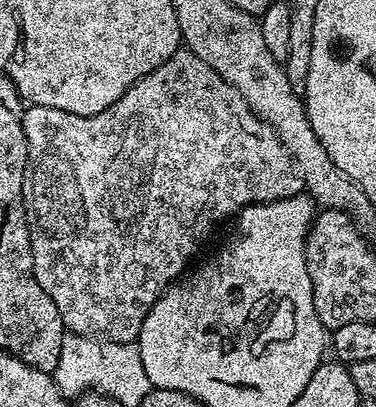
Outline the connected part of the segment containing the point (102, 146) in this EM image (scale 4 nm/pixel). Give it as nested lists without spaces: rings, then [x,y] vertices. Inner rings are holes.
[[[184,47],[171,55],[169,61],[155,67],[155,71],[136,81],[114,105],[99,111],[99,115],[71,115],[71,111],[59,111],[55,107],[29,105],[23,115],[23,135],[27,135],[30,163],[25,168],[23,199],[29,220],[35,279],[39,279],[39,287],[51,295],[55,307],[59,307],[59,315],[69,333],[84,333],[107,341],[136,342],[149,309],[190,268],[189,260],[200,251],[201,244],[213,233],[213,221],[225,221],[229,216],[230,220],[246,205],[287,199],[291,195],[299,195],[305,188],[299,163],[295,163],[291,151],[287,151],[276,131],[254,115],[243,95],[239,95],[231,83],[211,71],[211,67],[207,67],[199,55]]]

